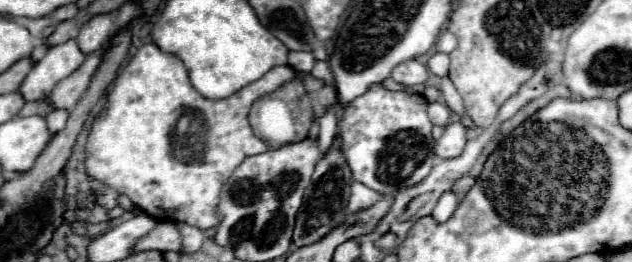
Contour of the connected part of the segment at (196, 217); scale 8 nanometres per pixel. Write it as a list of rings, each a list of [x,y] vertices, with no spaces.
[[[145,43],[115,79],[107,105],[91,127],[85,171],[127,195],[133,205],[157,221],[183,221],[197,229],[217,227],[215,205],[223,183],[243,159],[269,151],[267,143],[255,137],[247,113],[255,99],[291,77],[295,71],[289,65],[273,67],[235,95],[211,101],[193,89],[177,55],[161,51],[155,43]]]

